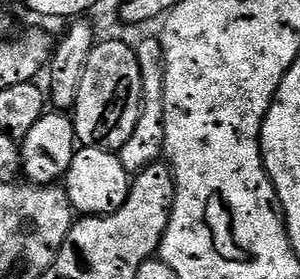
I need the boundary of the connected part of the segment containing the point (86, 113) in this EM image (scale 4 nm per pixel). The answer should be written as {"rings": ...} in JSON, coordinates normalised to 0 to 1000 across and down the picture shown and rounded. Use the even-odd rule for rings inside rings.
{"rings":[[[320,147],[297,229],[283,229],[283,272],[270,272],[270,315],[257,330],[243,398],[260,520],[330,523],[343,538],[390,545],[417,502],[443,487],[473,380],[470,244],[457,229],[450,165],[420,165],[410,151]]]}

